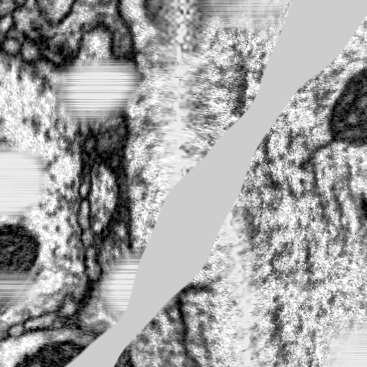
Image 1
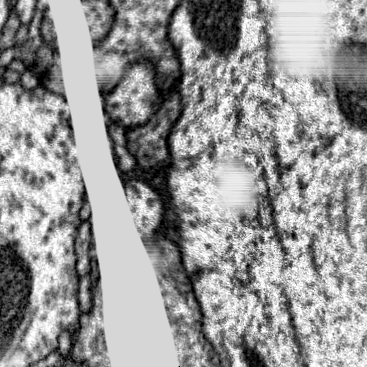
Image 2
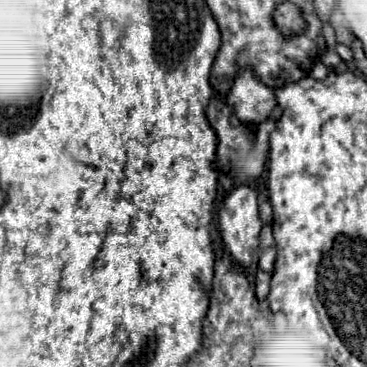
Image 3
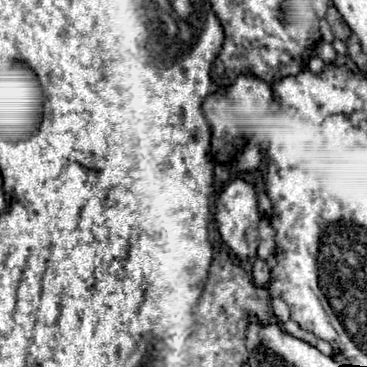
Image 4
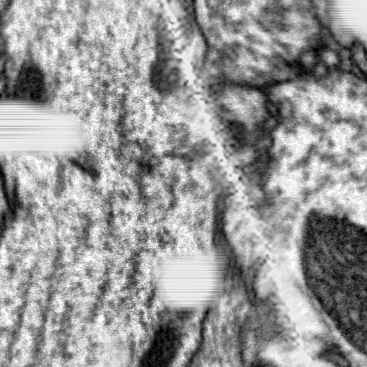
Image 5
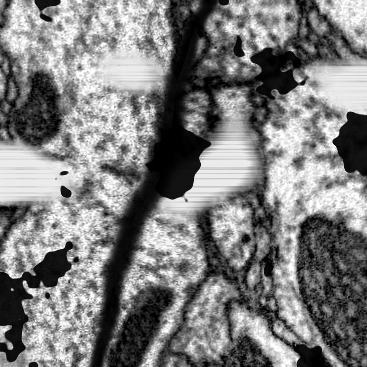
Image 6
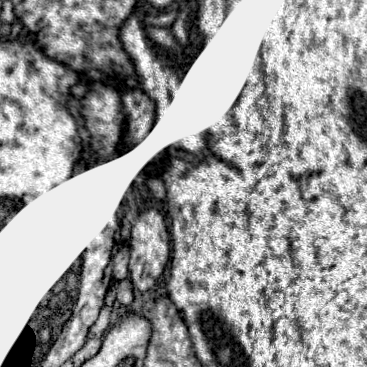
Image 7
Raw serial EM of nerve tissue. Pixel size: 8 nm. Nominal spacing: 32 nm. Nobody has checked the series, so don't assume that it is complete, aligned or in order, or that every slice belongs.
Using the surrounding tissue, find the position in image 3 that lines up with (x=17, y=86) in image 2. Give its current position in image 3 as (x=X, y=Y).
(x=331, y=79)

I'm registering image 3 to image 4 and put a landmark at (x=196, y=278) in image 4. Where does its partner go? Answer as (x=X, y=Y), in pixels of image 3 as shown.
(x=204, y=288)

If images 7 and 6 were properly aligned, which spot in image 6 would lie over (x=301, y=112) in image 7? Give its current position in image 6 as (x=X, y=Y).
(x=112, y=110)

